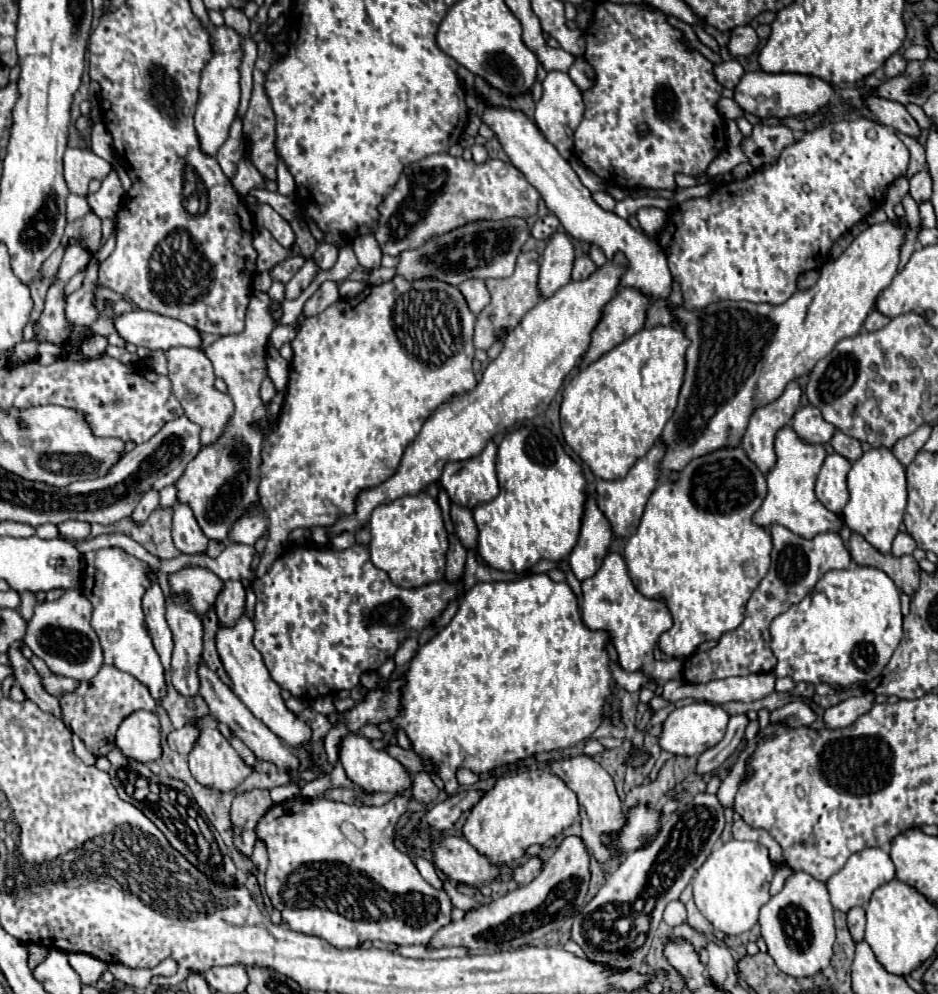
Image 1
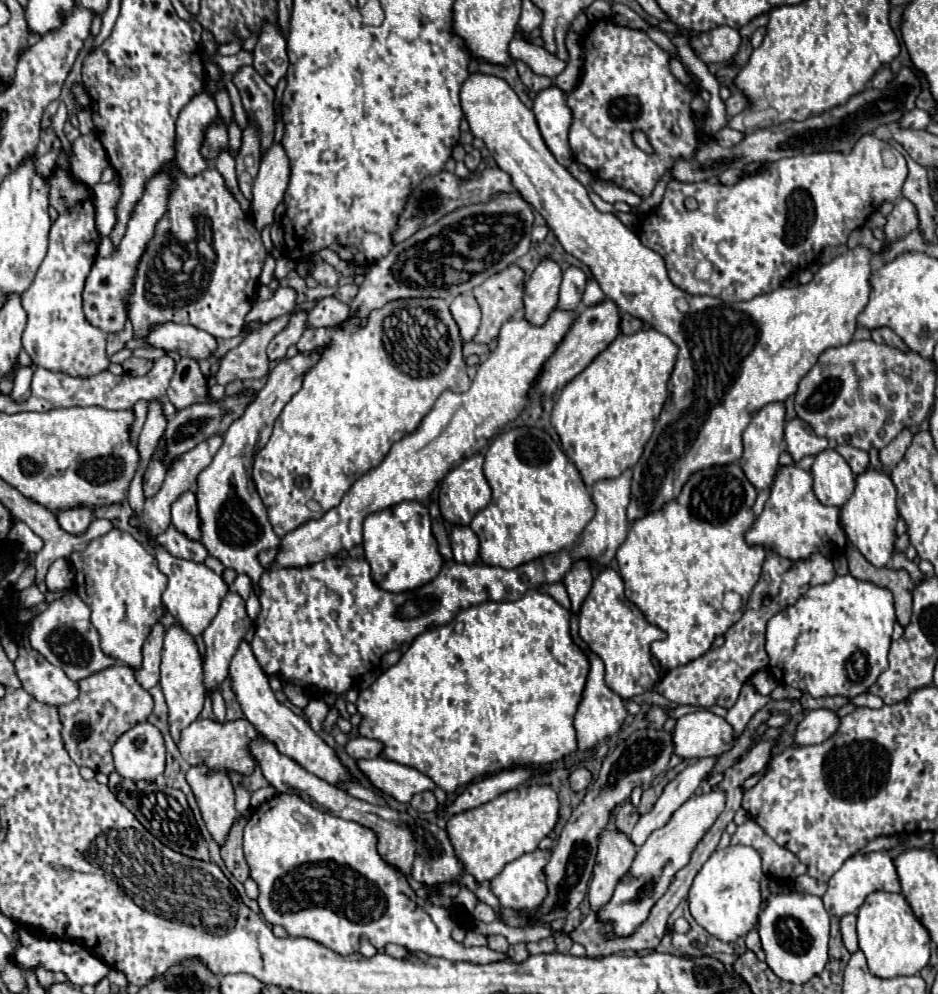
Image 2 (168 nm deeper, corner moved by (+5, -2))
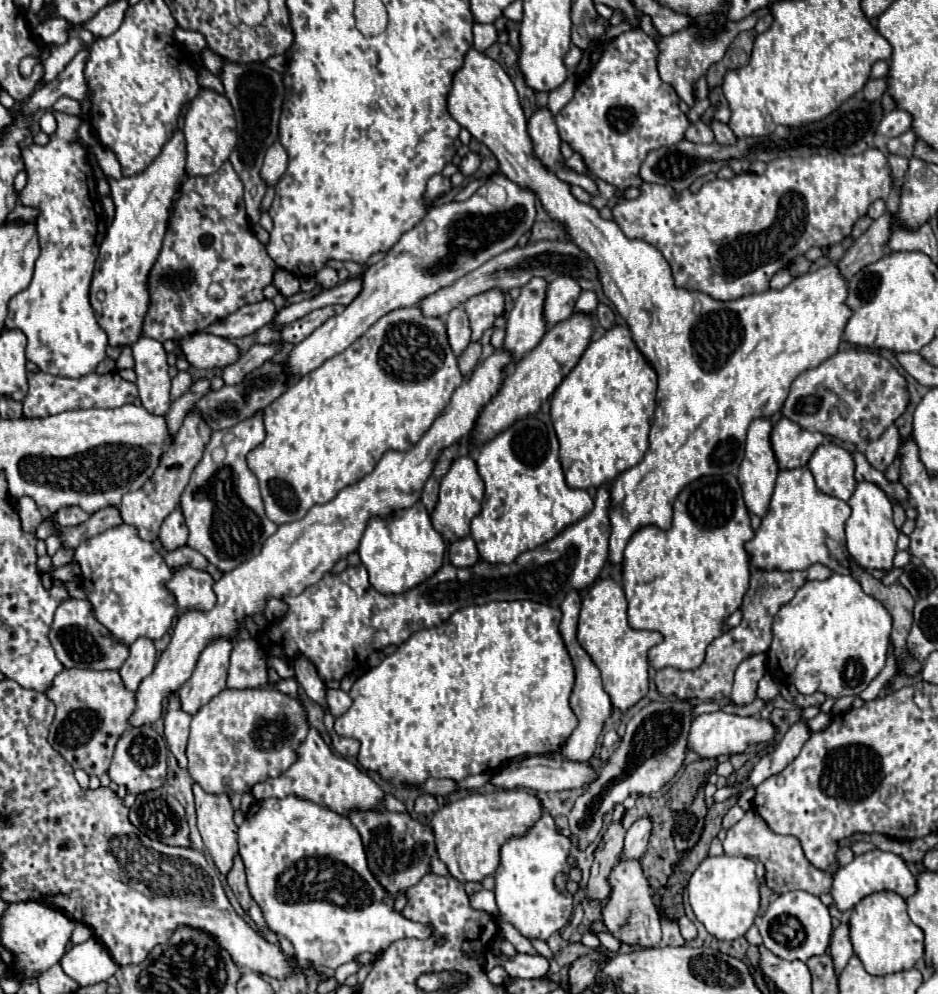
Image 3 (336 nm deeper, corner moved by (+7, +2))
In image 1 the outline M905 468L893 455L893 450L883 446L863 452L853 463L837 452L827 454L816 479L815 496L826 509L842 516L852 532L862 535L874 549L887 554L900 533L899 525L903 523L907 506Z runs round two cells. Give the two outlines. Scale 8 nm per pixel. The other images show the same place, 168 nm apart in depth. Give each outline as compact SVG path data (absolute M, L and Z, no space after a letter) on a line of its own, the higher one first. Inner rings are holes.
M879 446L863 452L847 475L849 502L843 509L843 522L881 553L890 553L893 540L900 533L899 525L903 523L908 498L905 468L892 449Z
M837 452L827 454L816 479L815 496L826 509L838 516L842 516L843 509L849 502L846 479L851 466L852 463L843 455Z

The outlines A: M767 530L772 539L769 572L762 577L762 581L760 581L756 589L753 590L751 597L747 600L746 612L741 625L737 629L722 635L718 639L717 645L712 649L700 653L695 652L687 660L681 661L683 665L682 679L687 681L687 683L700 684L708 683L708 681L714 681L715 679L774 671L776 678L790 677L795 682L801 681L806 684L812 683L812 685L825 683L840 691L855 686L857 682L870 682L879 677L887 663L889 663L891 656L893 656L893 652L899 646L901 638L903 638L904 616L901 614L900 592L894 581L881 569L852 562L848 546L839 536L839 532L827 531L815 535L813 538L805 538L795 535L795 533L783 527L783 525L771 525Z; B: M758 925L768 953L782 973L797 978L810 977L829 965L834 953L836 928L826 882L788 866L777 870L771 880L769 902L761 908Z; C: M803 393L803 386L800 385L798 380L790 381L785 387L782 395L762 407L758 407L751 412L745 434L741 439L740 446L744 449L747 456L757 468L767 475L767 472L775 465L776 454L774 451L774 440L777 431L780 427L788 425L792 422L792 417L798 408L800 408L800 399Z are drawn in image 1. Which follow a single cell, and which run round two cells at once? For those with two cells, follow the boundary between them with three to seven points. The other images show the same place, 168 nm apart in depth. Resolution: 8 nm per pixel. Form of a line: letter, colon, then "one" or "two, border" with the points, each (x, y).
A: two, border (852, 564), (829, 570), (801, 600), (770, 623), (769, 648), (777, 662), (774, 670)
B: two, border (793, 871), (784, 880), (781, 890), (777, 894), (770, 896)
C: one

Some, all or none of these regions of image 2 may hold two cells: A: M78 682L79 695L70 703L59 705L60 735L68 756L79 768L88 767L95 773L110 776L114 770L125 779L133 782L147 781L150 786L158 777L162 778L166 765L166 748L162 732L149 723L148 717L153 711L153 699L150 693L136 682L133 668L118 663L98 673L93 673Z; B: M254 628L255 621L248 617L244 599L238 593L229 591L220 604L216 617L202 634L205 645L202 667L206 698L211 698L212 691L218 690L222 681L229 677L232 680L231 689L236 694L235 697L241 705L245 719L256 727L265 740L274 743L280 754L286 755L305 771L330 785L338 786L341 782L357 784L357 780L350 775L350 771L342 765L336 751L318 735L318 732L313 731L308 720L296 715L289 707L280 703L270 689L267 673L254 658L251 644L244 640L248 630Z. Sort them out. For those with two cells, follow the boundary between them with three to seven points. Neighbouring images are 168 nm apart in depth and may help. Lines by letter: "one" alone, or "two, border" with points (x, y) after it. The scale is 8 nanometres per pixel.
A: two, border (146, 721), (137, 722), (115, 741), (111, 748), (115, 769)
B: two, border (243, 639), (230, 659), (228, 665), (229, 676)

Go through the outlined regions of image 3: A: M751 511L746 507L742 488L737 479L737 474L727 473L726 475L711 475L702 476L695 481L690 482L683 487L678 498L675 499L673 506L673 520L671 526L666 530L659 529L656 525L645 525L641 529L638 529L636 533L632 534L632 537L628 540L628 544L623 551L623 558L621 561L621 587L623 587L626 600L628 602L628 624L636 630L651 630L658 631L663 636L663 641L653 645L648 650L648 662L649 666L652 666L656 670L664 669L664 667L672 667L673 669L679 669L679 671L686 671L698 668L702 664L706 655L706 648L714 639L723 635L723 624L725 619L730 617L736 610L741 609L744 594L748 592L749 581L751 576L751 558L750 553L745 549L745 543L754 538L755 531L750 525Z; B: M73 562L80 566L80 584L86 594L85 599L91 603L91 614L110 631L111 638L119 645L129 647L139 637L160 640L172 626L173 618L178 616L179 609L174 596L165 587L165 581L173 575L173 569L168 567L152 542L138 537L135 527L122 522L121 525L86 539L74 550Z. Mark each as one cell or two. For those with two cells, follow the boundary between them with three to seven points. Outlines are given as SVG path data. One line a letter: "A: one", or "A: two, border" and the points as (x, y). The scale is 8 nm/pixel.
A: one
B: one

